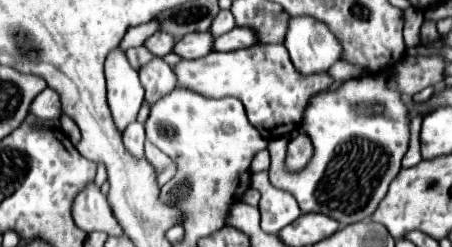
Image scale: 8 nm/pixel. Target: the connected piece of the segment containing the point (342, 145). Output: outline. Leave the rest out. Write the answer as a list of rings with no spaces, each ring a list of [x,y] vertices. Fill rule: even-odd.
[[[367,74],[365,78],[353,78],[341,82],[341,86],[327,94],[311,96],[303,114],[301,128],[309,136],[315,146],[313,162],[301,172],[290,173],[285,168],[287,152],[287,138],[275,138],[268,143],[270,154],[269,180],[275,188],[287,190],[295,196],[299,208],[303,212],[323,212],[331,218],[337,218],[341,226],[361,222],[371,218],[377,210],[379,202],[385,198],[391,180],[401,170],[401,158],[405,156],[409,144],[409,112],[405,110],[405,102],[393,94],[393,90],[385,90],[385,76],[383,74]],[[381,104],[383,112],[373,112],[373,106]]]

